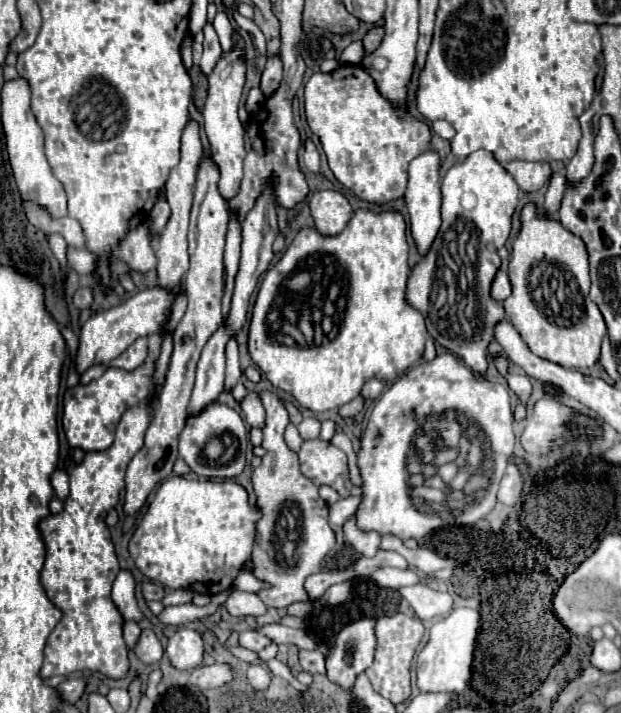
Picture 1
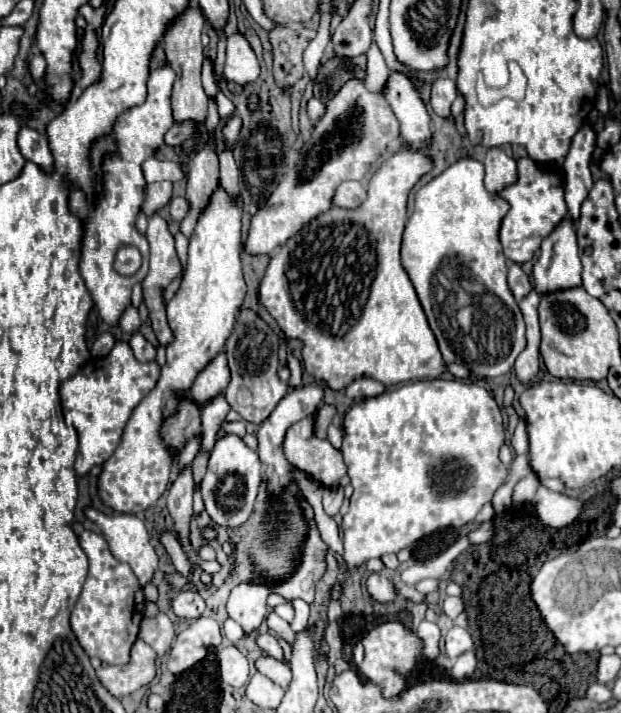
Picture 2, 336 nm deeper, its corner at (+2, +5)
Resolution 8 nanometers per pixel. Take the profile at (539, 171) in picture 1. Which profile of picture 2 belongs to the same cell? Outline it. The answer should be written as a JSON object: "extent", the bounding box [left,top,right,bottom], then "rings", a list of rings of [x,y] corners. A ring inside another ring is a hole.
{"extent":[485,148,517,194],"rings":[[[489,148],[485,156],[485,188],[491,194],[503,192],[517,182],[517,162],[501,148]]]}

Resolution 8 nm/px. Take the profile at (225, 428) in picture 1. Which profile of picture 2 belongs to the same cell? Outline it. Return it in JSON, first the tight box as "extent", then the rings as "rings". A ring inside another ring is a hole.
{"extent":[201,434,261,528],"rings":[[[225,434],[217,438],[209,464],[207,464],[207,474],[201,482],[201,492],[205,500],[205,510],[213,518],[215,524],[233,528],[241,526],[255,502],[257,490],[259,490],[259,478],[261,478],[261,460],[257,452],[253,452],[237,434]]]}

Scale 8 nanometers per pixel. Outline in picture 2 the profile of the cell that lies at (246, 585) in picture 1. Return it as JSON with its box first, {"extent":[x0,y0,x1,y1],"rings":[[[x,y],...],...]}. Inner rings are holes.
{"extent":[167,466,221,574],"rings":[[[183,466],[183,470],[177,474],[177,478],[173,480],[171,488],[169,488],[169,496],[167,496],[167,508],[175,520],[175,528],[179,530],[181,538],[183,538],[183,550],[189,556],[191,562],[199,562],[203,570],[207,570],[209,574],[215,574],[221,570],[221,564],[217,560],[213,562],[203,562],[189,546],[187,534],[189,534],[189,518],[193,514],[191,508],[191,498],[193,498],[193,490],[195,490],[195,482],[193,482],[193,472],[191,466]]]}

